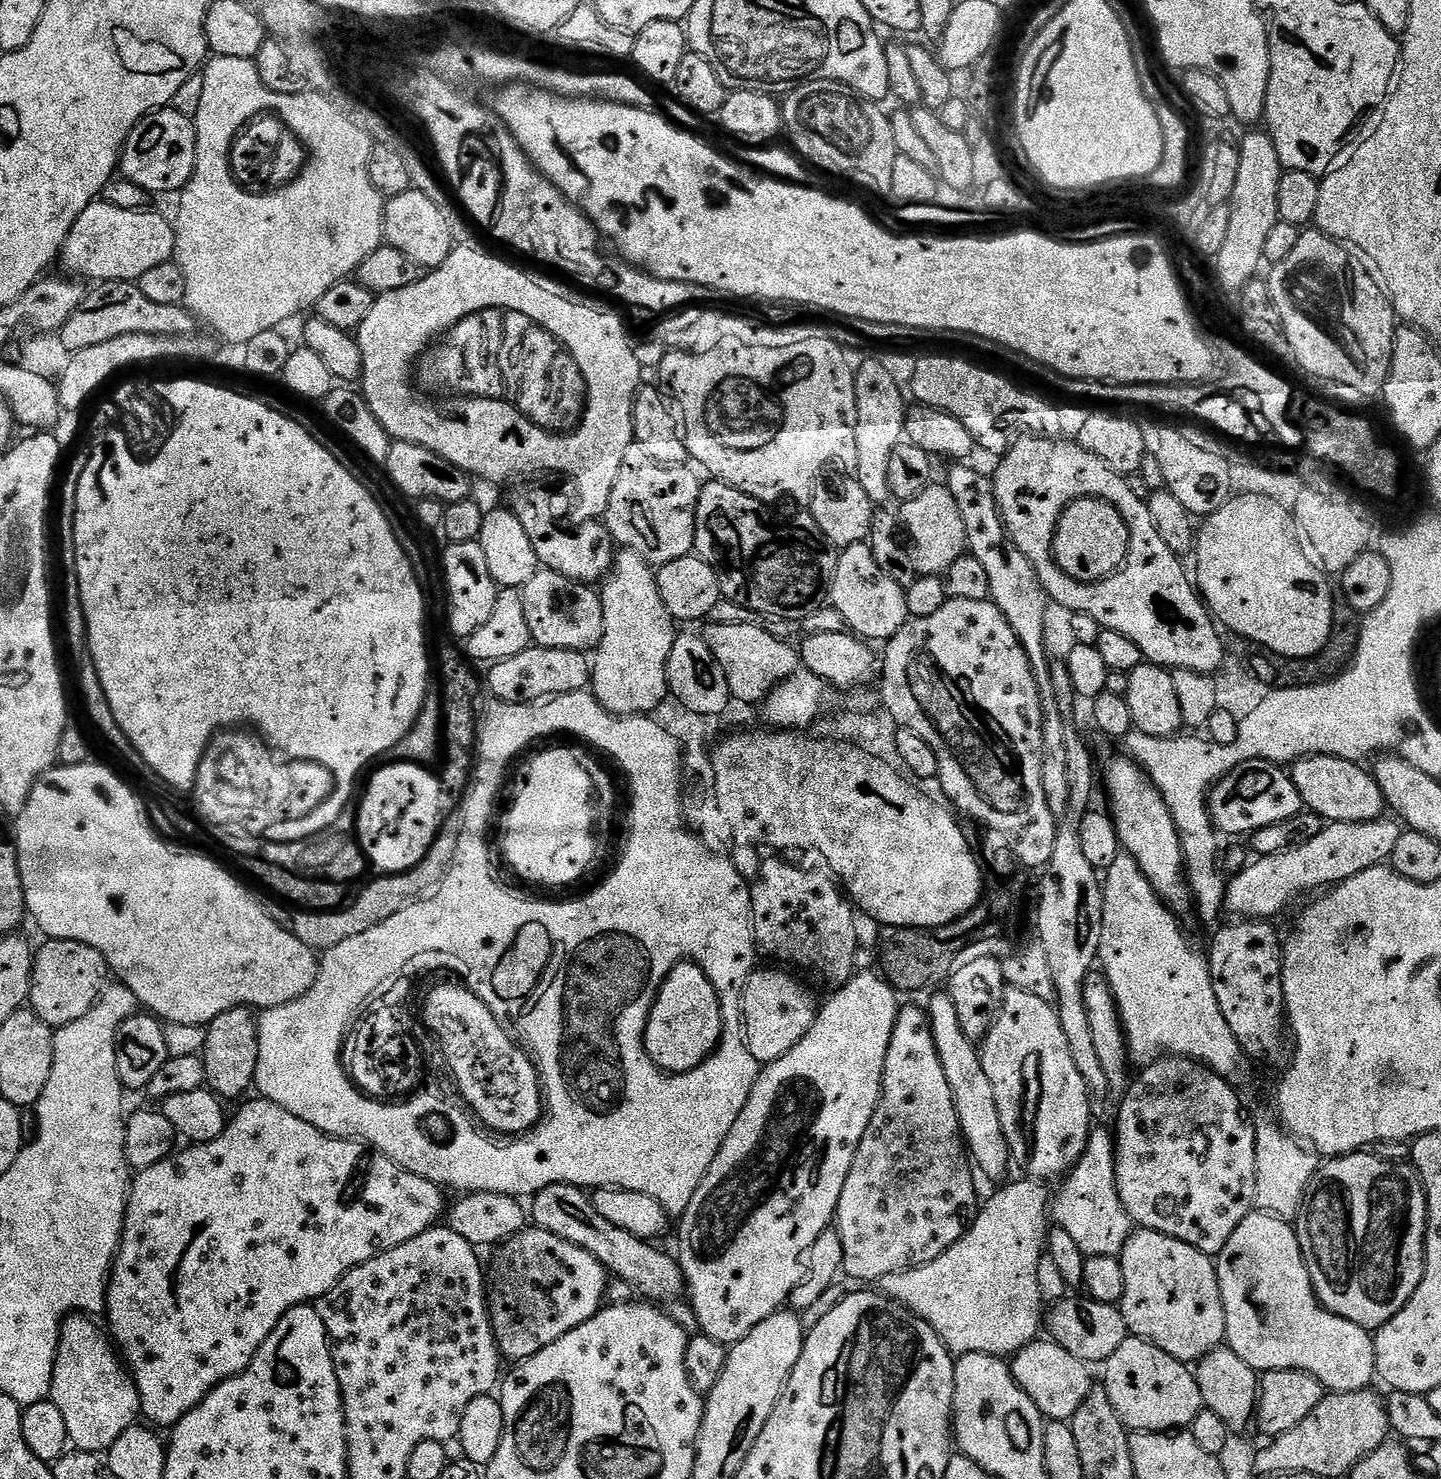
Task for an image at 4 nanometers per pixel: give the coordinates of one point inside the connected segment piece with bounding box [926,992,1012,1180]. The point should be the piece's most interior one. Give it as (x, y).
(981, 1128)

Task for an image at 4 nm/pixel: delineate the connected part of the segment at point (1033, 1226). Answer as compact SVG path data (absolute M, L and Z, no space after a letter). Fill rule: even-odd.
M1023 1178L996 1192L976 1213L967 1232L950 1250L934 1262L926 1262L905 1272L886 1274L878 1281L878 1288L890 1300L909 1308L922 1318L942 1338L953 1357L968 1354L1011 1358L1031 1344L1042 1332L1042 1301L1038 1290L1038 1266L1046 1256L1046 1241L1050 1231L1050 1192L1043 1183Z

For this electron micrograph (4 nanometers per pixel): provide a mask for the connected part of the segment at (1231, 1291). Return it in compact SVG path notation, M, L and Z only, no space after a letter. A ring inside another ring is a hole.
M1254 1210L1237 1226L1234 1234L1230 1234L1230 1242L1226 1242L1214 1263L1222 1306L1226 1310L1224 1339L1242 1362L1262 1374L1280 1369L1302 1370L1318 1378L1329 1393L1354 1393L1373 1385L1376 1376L1373 1333L1321 1306L1312 1289L1296 1229L1287 1219Z

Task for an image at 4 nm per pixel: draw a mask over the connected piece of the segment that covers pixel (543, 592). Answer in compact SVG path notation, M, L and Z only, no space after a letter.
M537 570L522 591L522 606L526 606L526 622L530 626L533 645L582 653L600 645L604 636L604 615L600 594L595 587L579 584L557 572Z

